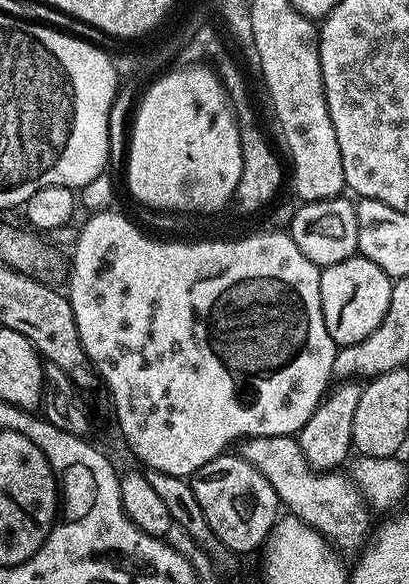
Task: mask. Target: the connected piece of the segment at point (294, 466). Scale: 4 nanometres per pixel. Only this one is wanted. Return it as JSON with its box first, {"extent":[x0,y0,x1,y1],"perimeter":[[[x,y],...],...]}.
{"extent":[251,435,371,544],"perimeter":[[[292,435],[257,437],[263,442],[263,466],[258,466],[259,462],[251,463],[265,476],[277,492],[280,503],[290,513],[300,517],[335,544],[351,542],[359,537],[362,539],[368,533],[371,526],[367,516],[368,509],[363,507],[360,495],[349,485],[346,477],[341,478],[337,472],[319,473],[311,470],[298,441]]]}

